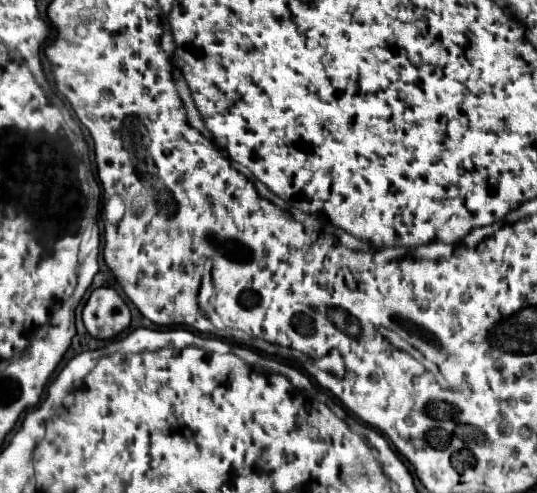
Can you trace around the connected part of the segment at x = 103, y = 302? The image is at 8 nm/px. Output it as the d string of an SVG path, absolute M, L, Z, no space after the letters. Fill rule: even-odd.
M96 288L82 310L82 320L94 338L110 340L128 328L130 310L116 290Z

